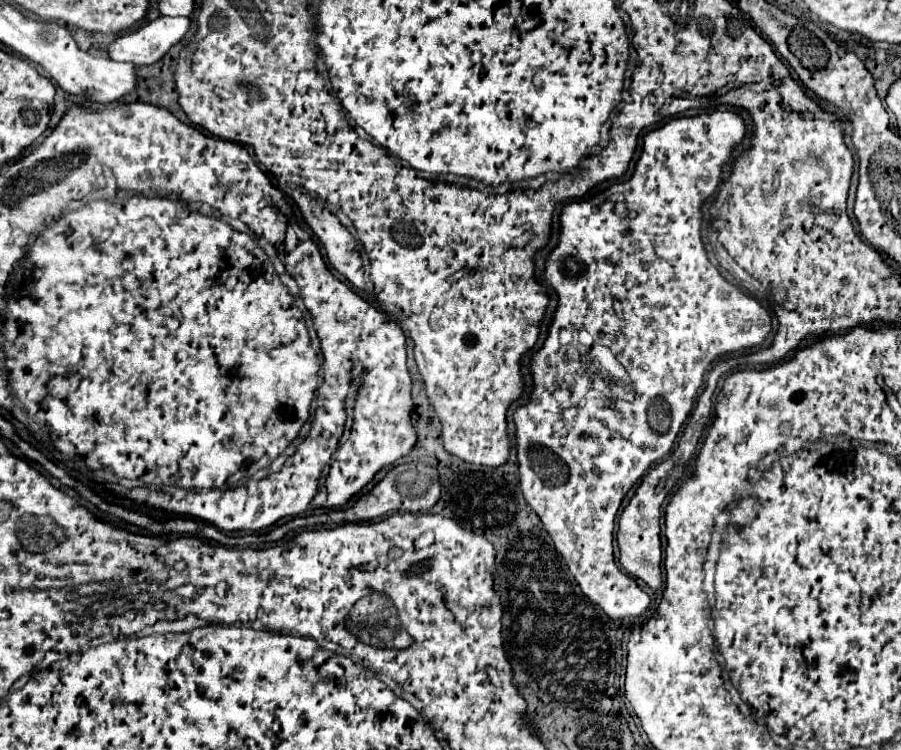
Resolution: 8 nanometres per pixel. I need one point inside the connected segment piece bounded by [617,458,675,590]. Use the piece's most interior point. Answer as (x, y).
(638, 536)

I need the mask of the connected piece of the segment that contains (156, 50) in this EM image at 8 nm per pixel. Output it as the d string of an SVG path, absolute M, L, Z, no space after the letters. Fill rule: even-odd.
M159 16L145 26L117 36L107 46L107 56L115 62L131 62L135 66L155 64L173 44L189 30L189 18Z

